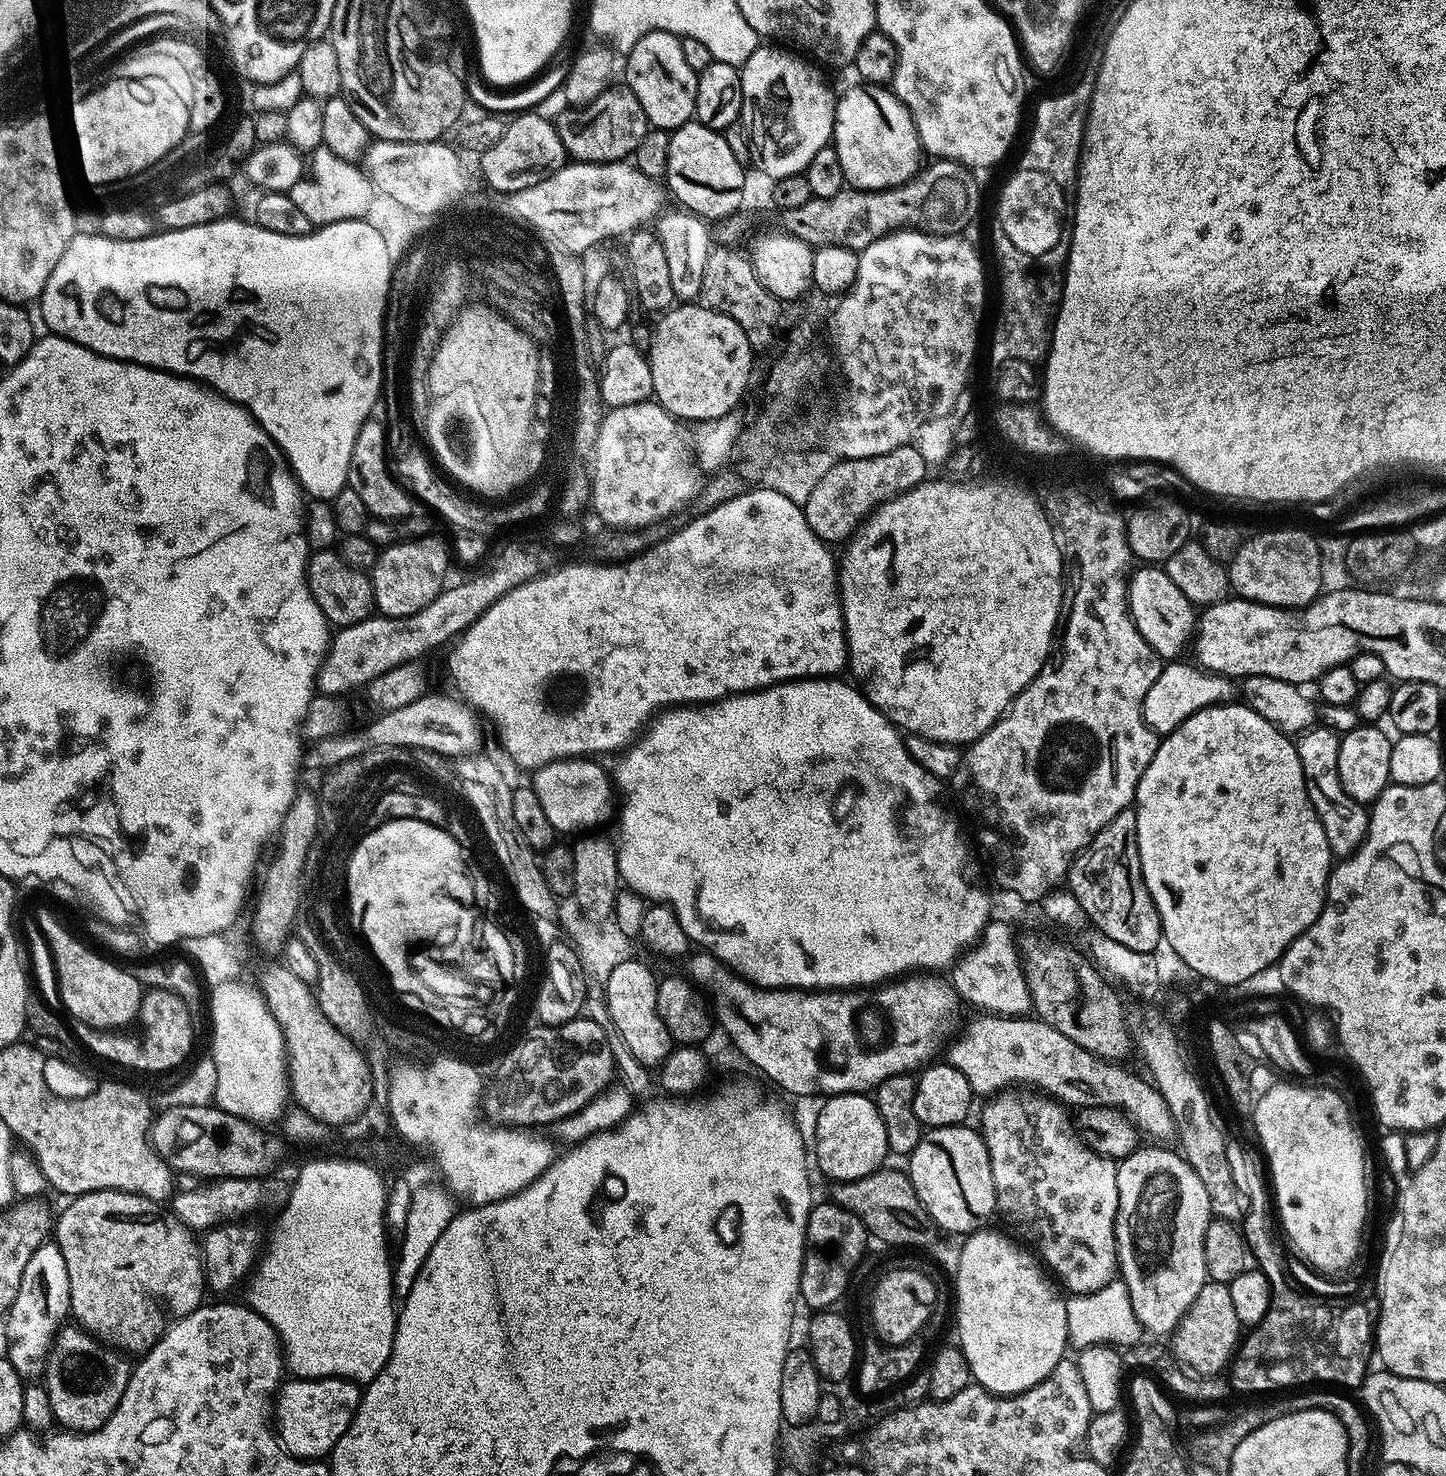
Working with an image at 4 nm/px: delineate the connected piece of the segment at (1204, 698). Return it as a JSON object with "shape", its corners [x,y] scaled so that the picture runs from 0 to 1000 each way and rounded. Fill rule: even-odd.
{"shape":[[[808,449],[803,452],[801,460],[798,465],[793,467],[791,474],[791,488],[797,493],[797,495],[800,497],[807,497],[811,496],[820,486],[823,486],[828,481],[832,480],[839,480],[841,477],[848,477],[853,474],[853,461],[849,458],[842,455],[836,455],[834,453],[831,453],[826,449],[813,450],[816,449]]]}

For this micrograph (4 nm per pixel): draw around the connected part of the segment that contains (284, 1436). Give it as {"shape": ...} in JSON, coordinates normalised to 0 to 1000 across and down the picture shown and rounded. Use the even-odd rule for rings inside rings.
{"shape":[[[197,934],[189,949],[189,965],[196,982],[207,989],[221,989],[226,987],[234,974],[237,974],[237,972],[239,972],[243,965],[245,958],[249,954],[250,945],[250,938],[245,938],[243,935]]]}

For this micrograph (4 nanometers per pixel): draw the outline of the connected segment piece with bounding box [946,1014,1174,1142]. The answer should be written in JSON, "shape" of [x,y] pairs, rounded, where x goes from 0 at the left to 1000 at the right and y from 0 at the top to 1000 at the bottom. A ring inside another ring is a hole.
{"shape":[[[688,687],[678,689],[667,698],[654,715],[655,720],[668,728],[668,733],[671,733],[676,743],[683,744],[701,736],[713,736],[737,749],[744,748],[745,751],[773,751],[782,756],[792,770],[800,770],[802,772],[800,773],[805,774],[807,770],[808,772],[811,769],[809,752],[799,734],[790,728],[785,729],[777,724],[777,720],[763,718],[748,711],[746,706],[740,706],[737,701],[729,698],[729,695],[719,690]]]}

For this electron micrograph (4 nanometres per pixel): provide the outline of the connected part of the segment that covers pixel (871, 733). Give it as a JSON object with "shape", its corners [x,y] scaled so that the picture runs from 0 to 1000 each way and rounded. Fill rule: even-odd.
{"shape":[[[581,459],[545,461],[542,463],[534,463],[531,466],[525,466],[524,469],[510,469],[508,472],[501,472],[500,474],[493,474],[491,477],[463,479],[461,481],[457,482],[447,491],[445,498],[431,510],[432,512],[429,514],[429,518],[426,520],[426,526],[425,523],[425,536],[428,539],[429,537],[432,539],[432,543],[429,545],[428,543],[427,545],[427,553],[429,550],[429,569],[427,568],[427,577],[428,596],[441,607],[445,607],[446,610],[461,612],[467,618],[469,625],[472,625],[472,630],[474,630],[476,636],[479,640],[484,640],[481,641],[489,645],[490,648],[495,648],[501,655],[506,657],[510,661],[514,661],[518,667],[521,667],[524,669],[589,671],[598,668],[608,668],[616,665],[618,663],[633,659],[634,657],[653,657],[660,653],[667,643],[677,638],[678,631],[680,631],[680,628],[683,627],[685,621],[687,620],[687,619],[685,619],[686,610],[683,608],[683,603],[678,600],[676,594],[669,593],[672,591],[672,577],[667,572],[667,569],[664,567],[663,560],[660,556],[656,556],[655,549],[650,545],[651,529],[648,528],[646,524],[638,522],[638,519],[635,516],[632,516],[632,514],[629,514],[620,491],[616,491],[598,472],[594,465],[590,465],[589,463],[586,463],[583,463]]]}

